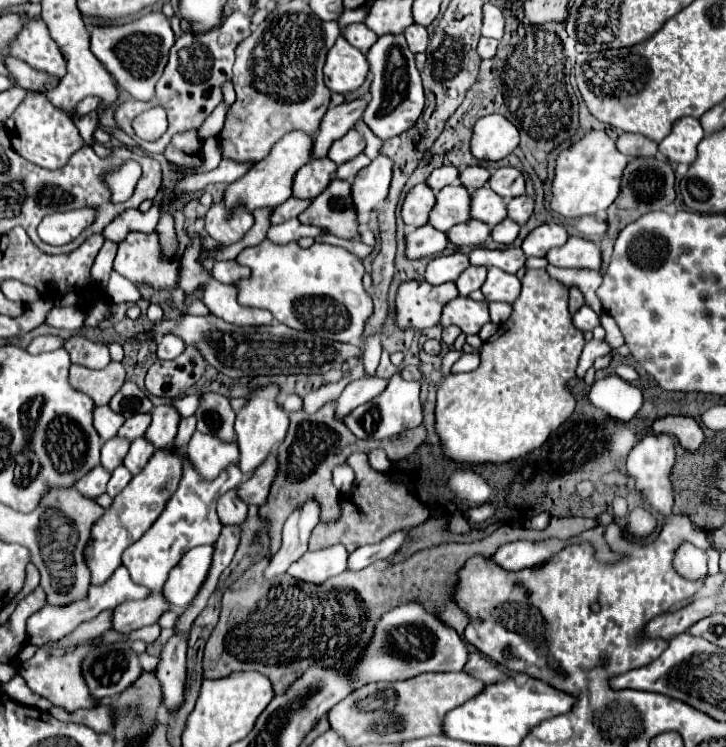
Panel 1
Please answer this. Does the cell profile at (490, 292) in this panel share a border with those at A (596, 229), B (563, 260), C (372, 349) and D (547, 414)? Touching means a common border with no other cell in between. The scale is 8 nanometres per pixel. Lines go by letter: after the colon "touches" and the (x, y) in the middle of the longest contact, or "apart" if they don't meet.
A: apart
B: apart
C: apart
D: touches (519, 292)

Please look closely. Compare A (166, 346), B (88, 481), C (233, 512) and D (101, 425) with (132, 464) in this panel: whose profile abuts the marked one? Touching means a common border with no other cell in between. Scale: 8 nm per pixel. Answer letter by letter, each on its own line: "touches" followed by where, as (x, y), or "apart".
A: apart
B: apart
C: apart
D: apart

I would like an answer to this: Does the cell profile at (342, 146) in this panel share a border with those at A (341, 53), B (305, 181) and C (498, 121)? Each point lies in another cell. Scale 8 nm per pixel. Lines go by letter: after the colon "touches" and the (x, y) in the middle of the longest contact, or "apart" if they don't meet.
A: apart
B: touches (332, 160)
C: apart

